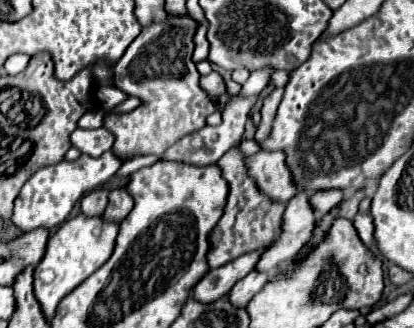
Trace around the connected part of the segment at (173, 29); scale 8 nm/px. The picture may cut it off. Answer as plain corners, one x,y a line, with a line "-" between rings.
169,16
163,22
153,22
131,42
129,50
113,68
115,86
125,90
129,96
141,98
145,104
139,108
117,114
107,112
103,116
103,126
115,134
113,154
117,158
127,158
131,154
155,154
161,156
173,142
185,134
197,132
205,126
205,118
215,112
211,98
201,90
201,74
195,68
193,56
193,34
199,22
185,16

